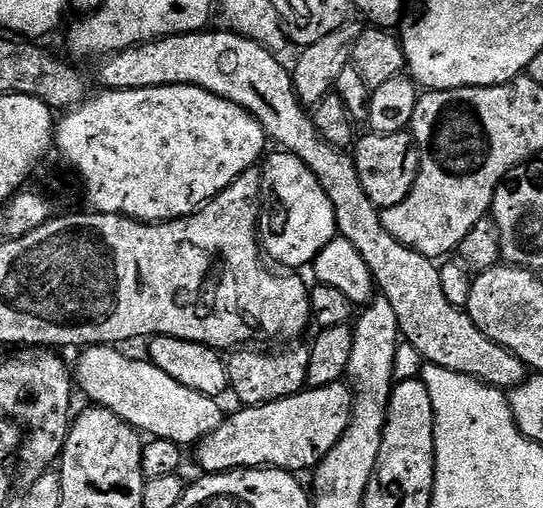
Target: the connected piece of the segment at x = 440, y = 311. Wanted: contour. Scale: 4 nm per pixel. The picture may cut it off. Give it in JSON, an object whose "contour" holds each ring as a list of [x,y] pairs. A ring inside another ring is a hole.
{"contour":[[[217,28],[214,34],[209,33],[173,34],[108,55],[101,66],[102,87],[111,90],[144,90],[147,86],[201,86],[207,92],[243,108],[265,129],[266,139],[273,141],[274,138],[281,145],[278,147],[282,151],[303,160],[303,164],[307,164],[315,180],[319,180],[323,192],[327,192],[327,200],[331,200],[338,235],[350,241],[352,247],[363,256],[363,261],[370,269],[380,297],[385,298],[387,304],[391,304],[392,310],[395,311],[395,320],[399,320],[401,338],[413,345],[421,359],[428,365],[451,368],[451,372],[466,374],[498,388],[512,388],[525,381],[527,377],[525,363],[520,362],[507,348],[495,344],[495,340],[483,336],[483,332],[479,332],[471,316],[462,307],[451,304],[447,296],[443,296],[438,263],[407,248],[402,242],[395,240],[395,236],[391,236],[387,228],[383,228],[381,211],[375,204],[371,204],[371,196],[363,192],[363,180],[359,180],[359,172],[353,163],[352,153],[335,148],[335,144],[328,143],[317,130],[310,111],[302,104],[295,92],[290,67],[284,66],[277,59],[280,57],[274,51],[266,50],[255,40],[244,38],[241,34],[234,34],[224,28]]]}

